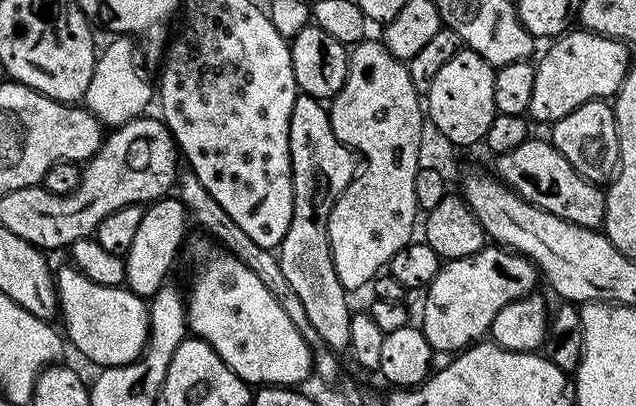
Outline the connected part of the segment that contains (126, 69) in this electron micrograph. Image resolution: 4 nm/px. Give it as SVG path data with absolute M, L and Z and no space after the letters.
M117 34L106 48L102 47L97 53L95 70L91 74L91 83L87 85L87 90L83 97L84 107L89 109L89 113L102 125L116 126L125 124L133 120L136 116L142 115L149 103L154 103L155 88L149 85L147 77L141 73L141 68L137 65L139 60L139 48L135 45L134 37L128 34Z

